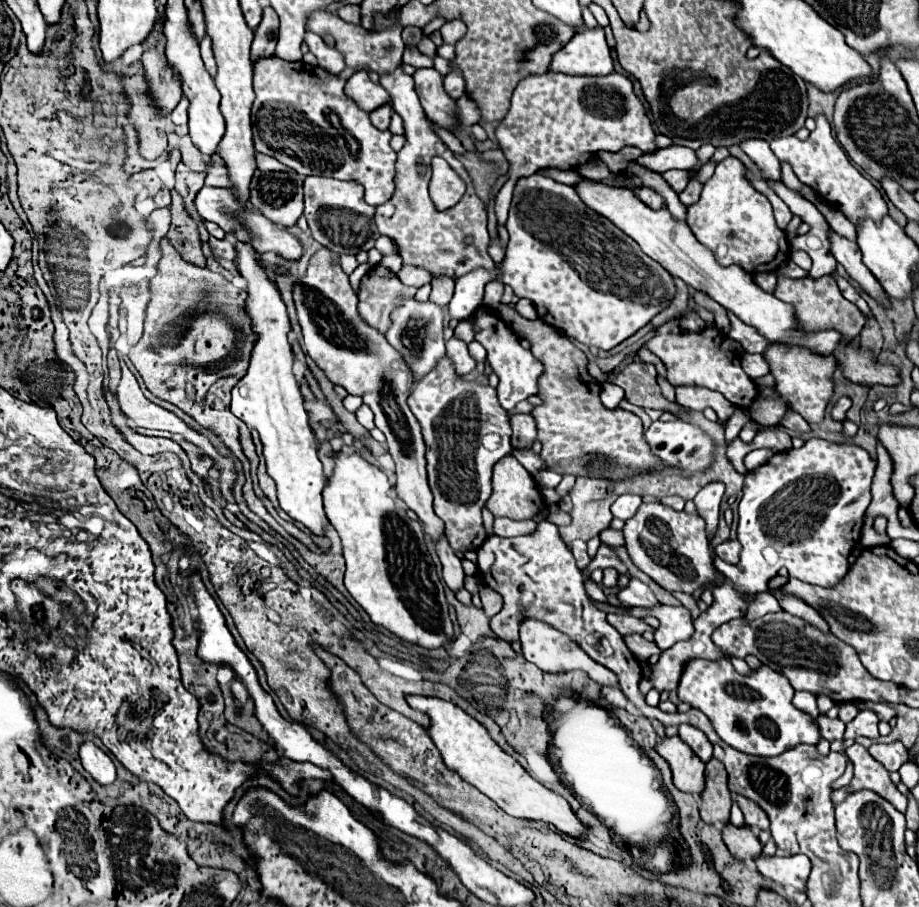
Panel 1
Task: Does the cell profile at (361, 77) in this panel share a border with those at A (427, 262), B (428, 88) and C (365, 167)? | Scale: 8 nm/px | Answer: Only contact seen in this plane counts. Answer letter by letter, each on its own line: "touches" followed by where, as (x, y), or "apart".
A: touches (386, 91)
B: apart
C: touches (353, 99)

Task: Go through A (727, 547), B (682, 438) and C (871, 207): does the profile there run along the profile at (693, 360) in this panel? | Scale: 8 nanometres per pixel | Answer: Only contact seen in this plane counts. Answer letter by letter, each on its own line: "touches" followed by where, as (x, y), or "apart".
A: apart
B: apart
C: apart

